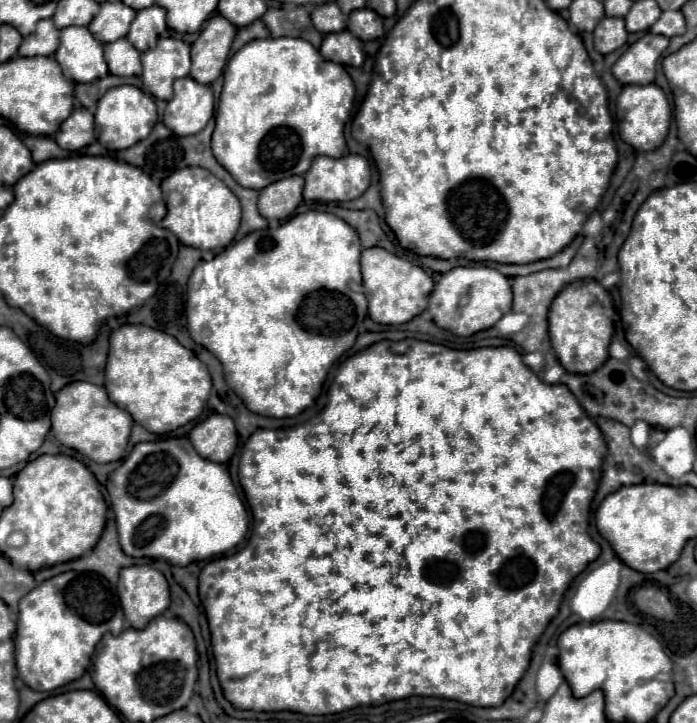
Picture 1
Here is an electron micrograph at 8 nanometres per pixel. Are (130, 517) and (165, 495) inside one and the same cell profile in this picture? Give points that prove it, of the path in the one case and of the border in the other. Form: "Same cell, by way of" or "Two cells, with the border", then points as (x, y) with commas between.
Same cell, by way of (146, 507)

